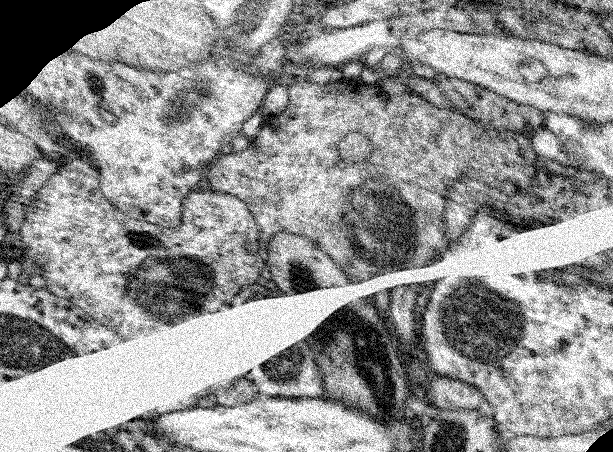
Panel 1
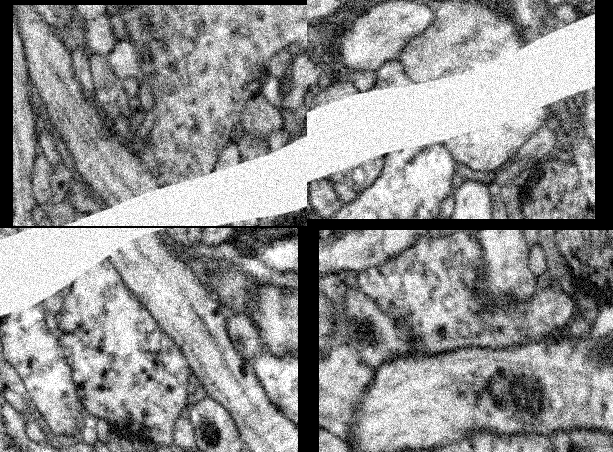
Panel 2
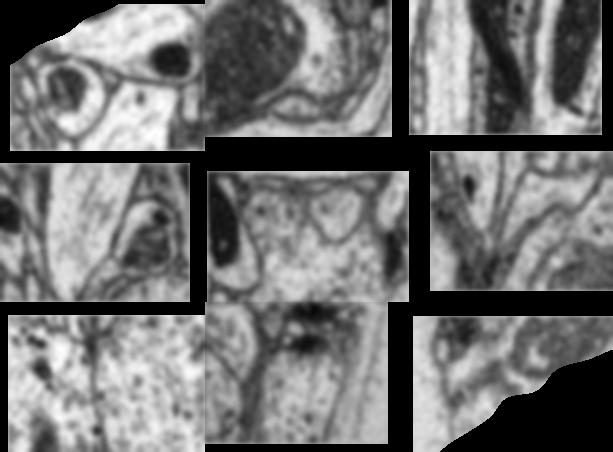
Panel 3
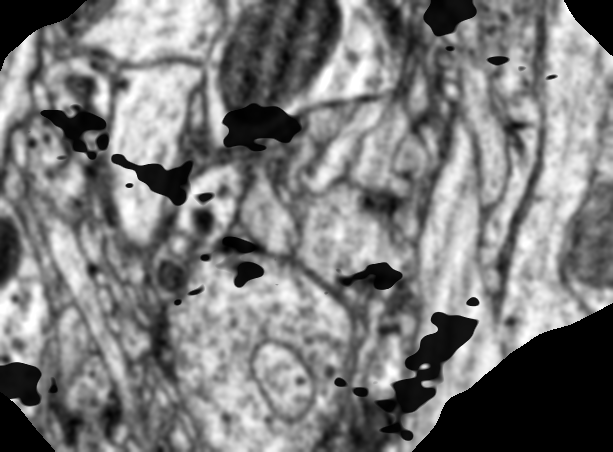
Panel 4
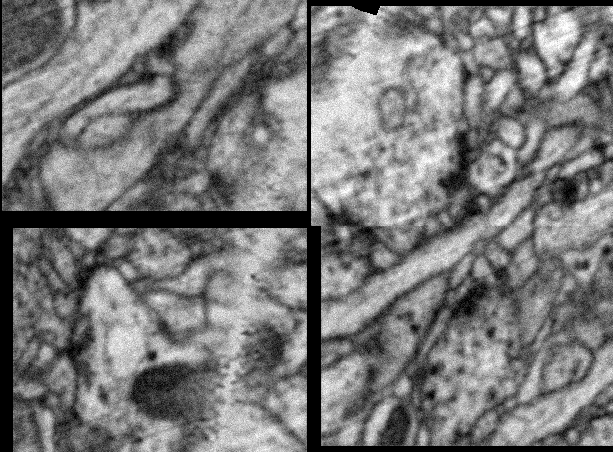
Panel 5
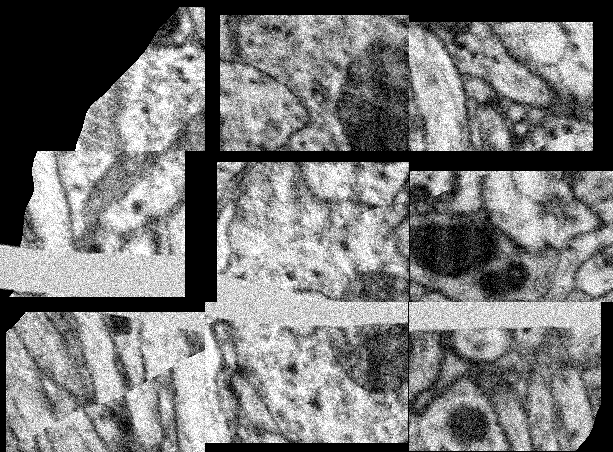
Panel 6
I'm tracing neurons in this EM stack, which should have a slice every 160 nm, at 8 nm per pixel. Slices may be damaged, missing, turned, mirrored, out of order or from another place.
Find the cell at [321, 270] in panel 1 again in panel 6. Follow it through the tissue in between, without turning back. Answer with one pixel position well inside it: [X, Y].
[467, 261]

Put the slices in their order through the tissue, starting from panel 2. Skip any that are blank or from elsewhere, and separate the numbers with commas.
2, 5, 4, 3, 1, 6

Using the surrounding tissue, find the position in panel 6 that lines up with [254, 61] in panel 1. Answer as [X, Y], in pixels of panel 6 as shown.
[126, 224]

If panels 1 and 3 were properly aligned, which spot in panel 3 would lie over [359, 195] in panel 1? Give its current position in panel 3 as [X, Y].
[293, 216]

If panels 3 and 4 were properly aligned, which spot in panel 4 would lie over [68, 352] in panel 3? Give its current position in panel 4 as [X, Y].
[105, 349]

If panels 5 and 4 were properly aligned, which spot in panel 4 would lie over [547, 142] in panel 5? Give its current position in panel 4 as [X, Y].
[140, 435]

